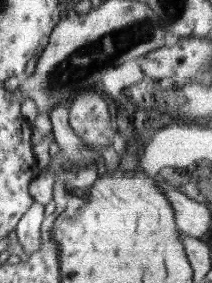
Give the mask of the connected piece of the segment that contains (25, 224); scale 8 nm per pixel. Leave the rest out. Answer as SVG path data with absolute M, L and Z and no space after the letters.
M33 203L16 225L18 241L28 257L42 246L43 211L43 204Z

